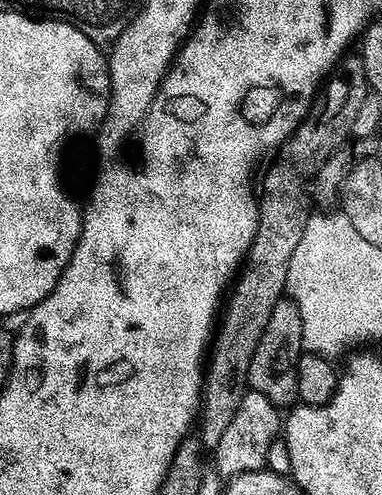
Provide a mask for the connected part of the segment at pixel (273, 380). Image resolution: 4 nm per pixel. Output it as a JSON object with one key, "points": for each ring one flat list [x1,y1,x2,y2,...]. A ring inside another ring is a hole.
{"points":[[291,298,280,299,278,305,274,305,274,313,270,313,266,333,262,333,262,337,258,341,258,349,254,349,254,357,250,360,249,388,262,393,262,397,270,397,270,401,281,409,295,404,298,399,296,366,300,360,303,346,302,313,298,313,298,305,293,303]]}

